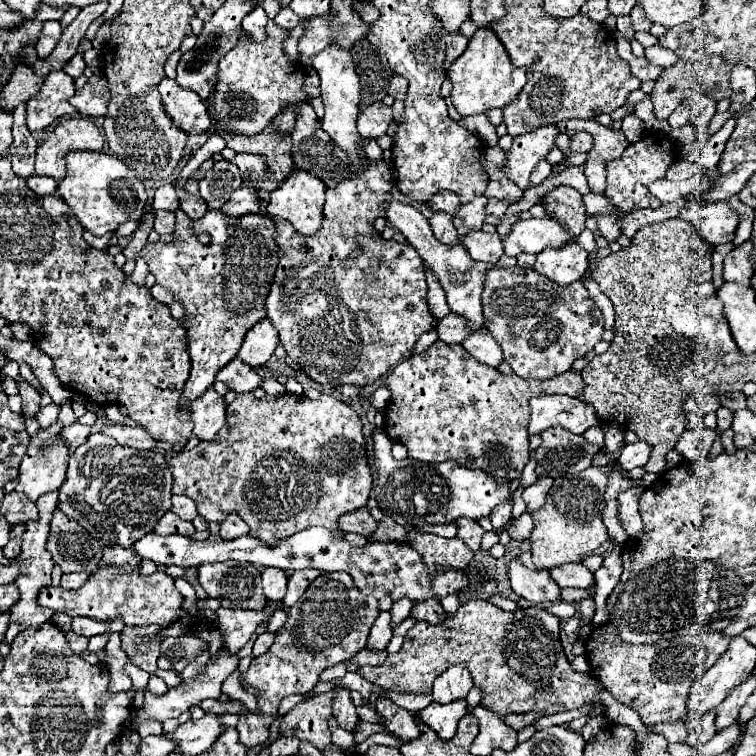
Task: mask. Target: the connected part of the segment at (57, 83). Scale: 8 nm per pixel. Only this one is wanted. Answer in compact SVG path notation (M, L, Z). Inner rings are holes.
M58 70L46 76L40 92L28 100L28 130L42 130L50 126L56 118L74 114L76 110L68 104L74 96L74 80Z

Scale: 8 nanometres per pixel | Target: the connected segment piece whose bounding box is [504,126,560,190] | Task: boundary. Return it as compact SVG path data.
M540 126L524 136L516 136L512 148L506 152L506 176L522 190L530 184L530 172L540 160L546 160L548 152L556 146L558 126Z

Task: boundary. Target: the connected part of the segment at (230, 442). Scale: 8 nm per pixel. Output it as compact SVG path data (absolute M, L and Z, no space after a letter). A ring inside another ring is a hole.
M238 394L226 408L226 424L222 426L222 430L216 434L214 440L210 442L200 442L196 448L188 450L188 452L178 452L170 462L170 472L172 472L172 492L174 494L184 494L188 498L192 498L198 506L198 514L206 520L206 522L216 522L220 524L228 514L236 512L240 514L240 518L250 526L250 534L258 540L262 540L268 546L274 546L278 540L288 538L300 530L306 530L308 526L322 526L332 530L334 534L344 534L336 522L340 520L342 514L348 514L352 510L358 510L362 506L366 506L370 490L372 490L372 472L368 466L368 454L366 454L366 438L362 434L362 420L360 416L342 400L322 394L316 400L310 400L306 396L292 396L292 394L284 394L284 396L264 396L264 398L254 398L254 394Z

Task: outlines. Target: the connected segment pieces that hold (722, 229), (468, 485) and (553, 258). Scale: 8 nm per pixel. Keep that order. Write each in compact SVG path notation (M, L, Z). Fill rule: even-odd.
M688 202L680 210L680 218L696 226L712 246L732 242L738 226L738 216L728 202Z
M372 432L374 440L374 464L378 470L378 482L374 486L374 494L378 500L380 510L386 516L392 516L402 526L420 526L420 524L450 524L458 518L468 520L482 520L492 514L492 510L510 500L512 490L510 482L496 482L490 474L482 470L470 470L458 466L456 462L442 462L442 464L426 464L414 462L406 464L392 458L390 448L392 440L386 432Z
M568 242L562 248L544 248L538 254L534 268L560 286L580 280L588 268L588 254L576 244Z

